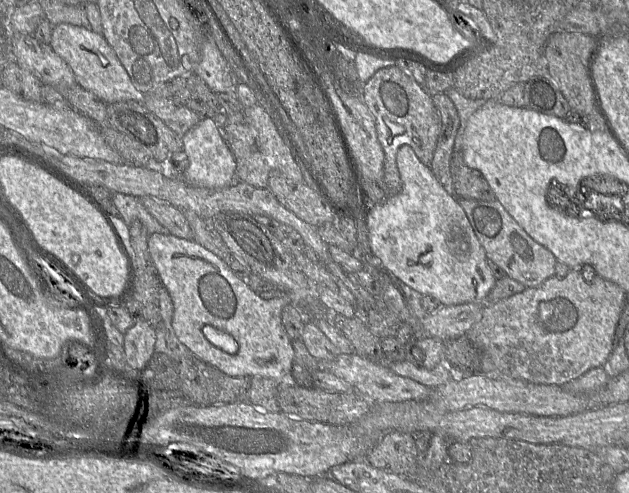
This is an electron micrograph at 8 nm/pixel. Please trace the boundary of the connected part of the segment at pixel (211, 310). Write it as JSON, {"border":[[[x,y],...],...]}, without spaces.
{"border":[[[154,233],[149,236],[148,249],[160,281],[173,303],[175,336],[193,355],[232,377],[262,376],[277,382],[290,380],[294,350],[282,324],[282,310],[290,304],[288,294],[274,299],[261,298],[220,257],[194,239]]]}

